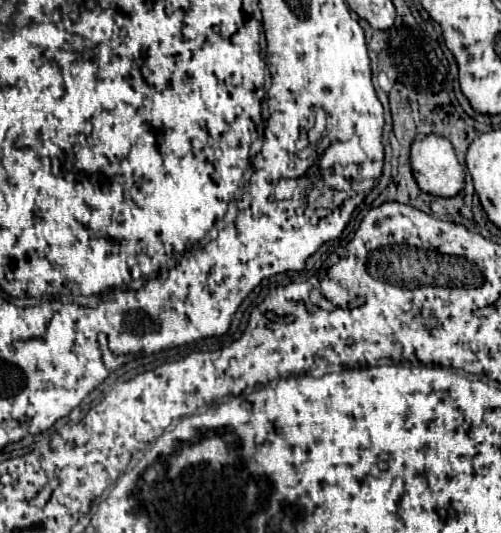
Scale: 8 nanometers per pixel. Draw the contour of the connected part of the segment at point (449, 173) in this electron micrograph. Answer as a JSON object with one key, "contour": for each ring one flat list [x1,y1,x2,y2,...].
{"contour":[[445,137,415,139,411,145,411,167,417,185,425,193,453,197,465,185,465,171]]}

